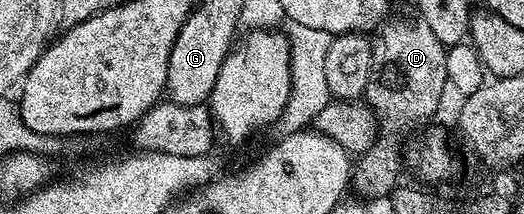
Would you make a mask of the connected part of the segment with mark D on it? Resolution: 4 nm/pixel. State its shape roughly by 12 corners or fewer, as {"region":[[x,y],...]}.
{"region":[[418,16],[371,37],[365,103],[377,136],[353,165],[358,196],[390,198],[399,140],[449,89],[448,46]]}

